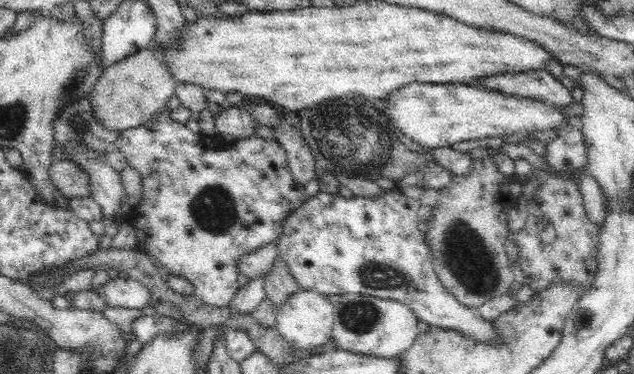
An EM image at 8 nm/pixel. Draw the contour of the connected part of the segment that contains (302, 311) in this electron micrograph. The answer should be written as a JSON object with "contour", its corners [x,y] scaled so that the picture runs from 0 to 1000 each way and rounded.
{"contour":[[[473,770],[438,816],[437,885],[468,936],[505,933],[524,901],[527,872],[527,813],[508,783]]]}

